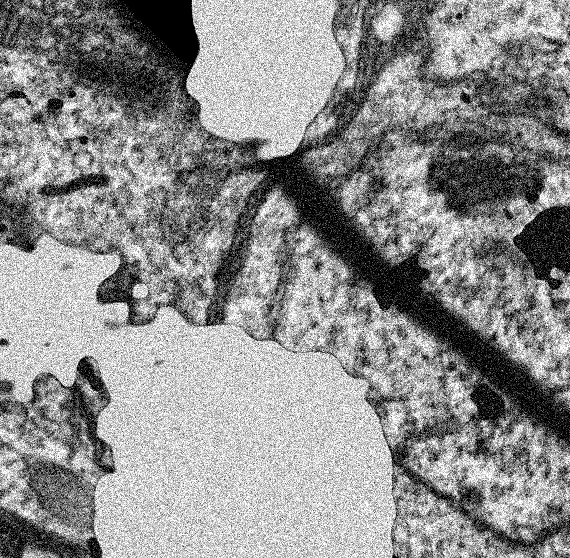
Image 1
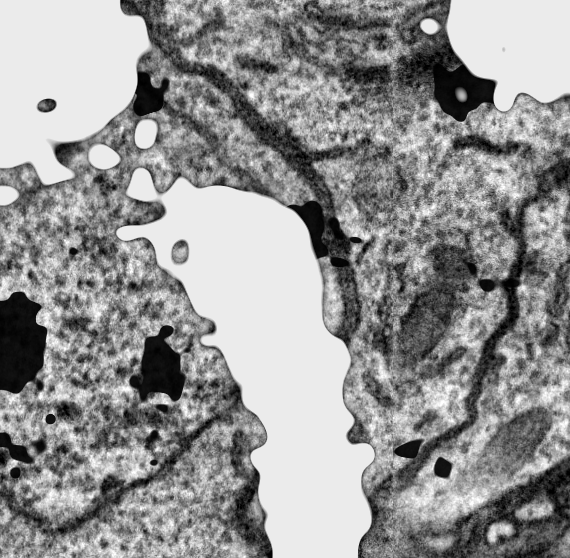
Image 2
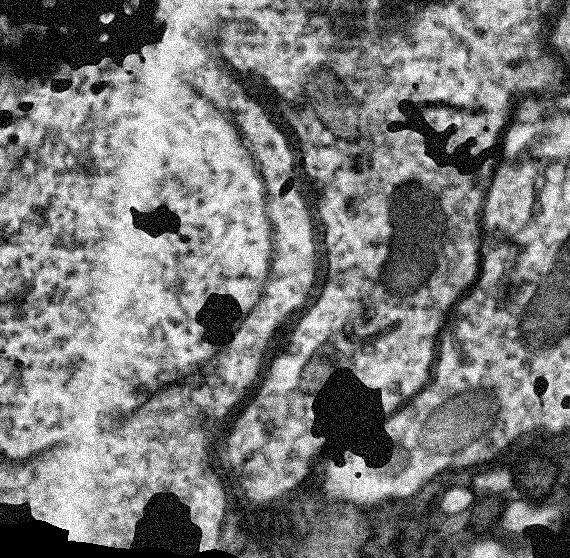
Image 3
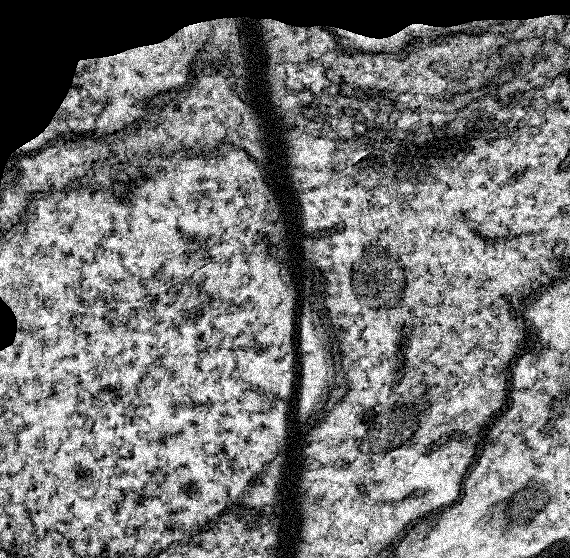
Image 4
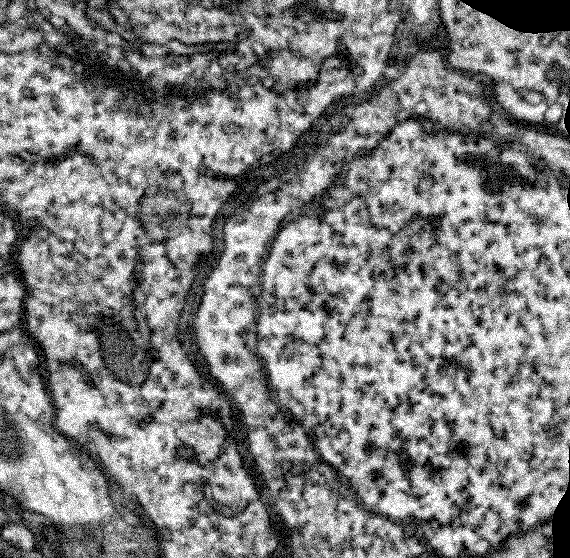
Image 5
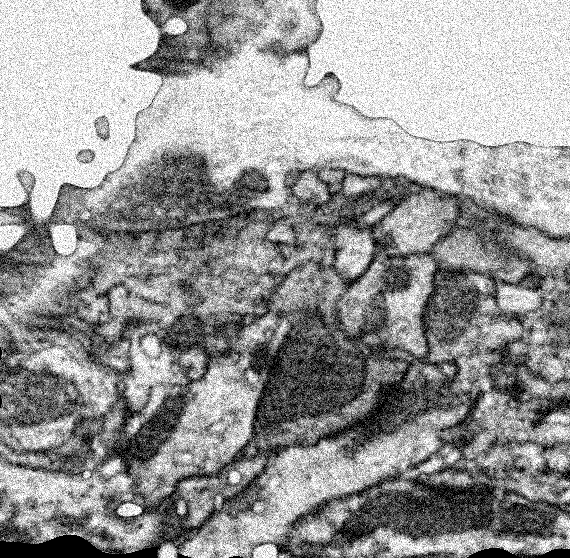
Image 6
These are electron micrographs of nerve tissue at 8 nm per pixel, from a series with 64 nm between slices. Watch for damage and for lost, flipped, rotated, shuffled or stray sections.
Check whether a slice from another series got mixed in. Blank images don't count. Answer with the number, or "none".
6

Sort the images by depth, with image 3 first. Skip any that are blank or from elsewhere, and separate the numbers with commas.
3, 1, 2, 5, 4

